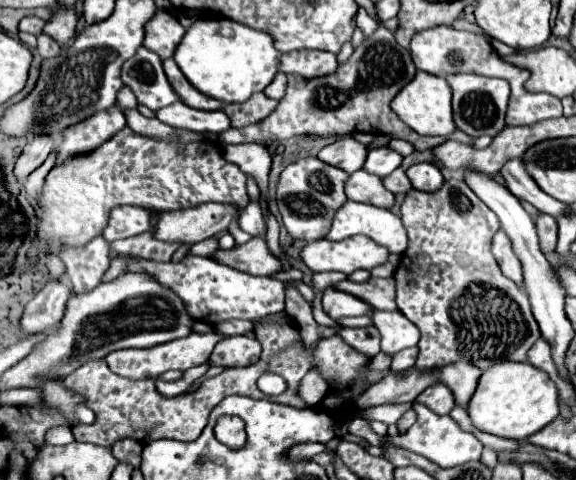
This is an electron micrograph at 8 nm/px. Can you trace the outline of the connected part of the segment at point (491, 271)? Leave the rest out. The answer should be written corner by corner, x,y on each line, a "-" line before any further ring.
452,178
432,194
410,190
402,202
402,222
410,242
394,272
396,304
420,330
420,354
416,366
420,370
428,370
432,366
446,366
464,360
486,370
506,360
524,362
528,350
540,338
540,328
536,326
528,294
500,272
500,266
490,252
492,236
500,228
496,214
464,180

